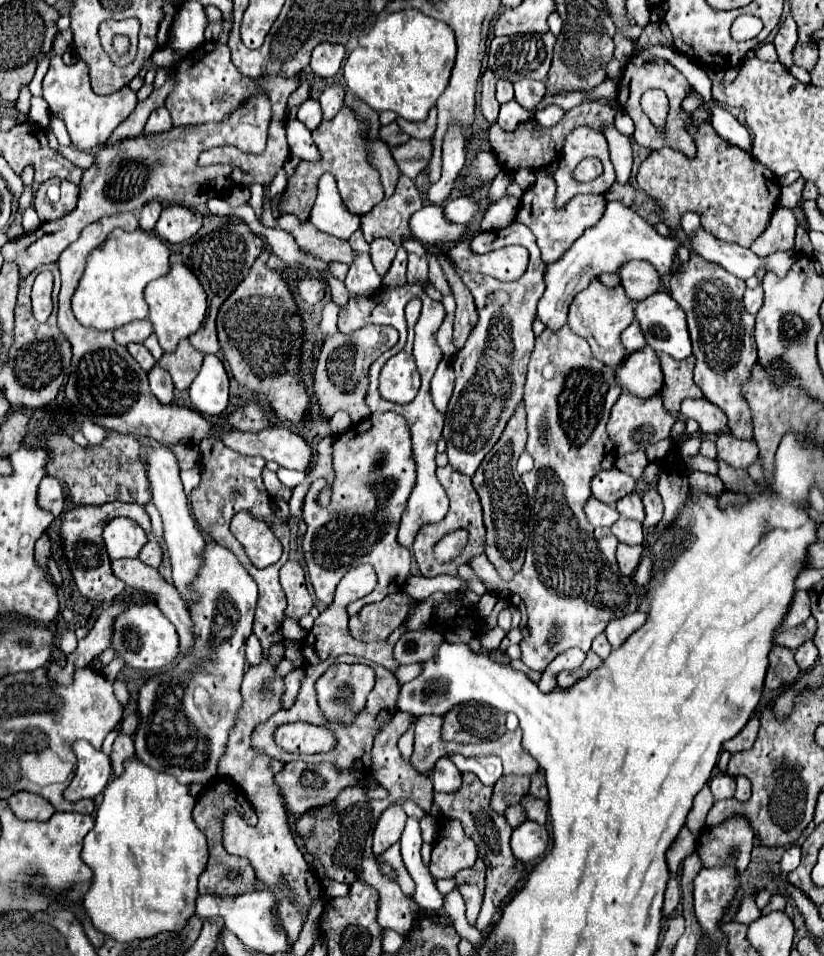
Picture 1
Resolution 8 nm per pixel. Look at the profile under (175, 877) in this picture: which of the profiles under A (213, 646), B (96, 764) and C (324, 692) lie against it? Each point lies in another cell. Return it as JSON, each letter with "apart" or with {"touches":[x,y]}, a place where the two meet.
{"A":{"touches":[161,771]},"B":{"touches":[106,785]},"C":"apart"}

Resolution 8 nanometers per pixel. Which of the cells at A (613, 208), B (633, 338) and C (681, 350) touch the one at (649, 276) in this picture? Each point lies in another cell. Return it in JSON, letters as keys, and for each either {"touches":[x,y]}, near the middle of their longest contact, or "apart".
{"A":{"touches":[643,260]},"B":"apart","C":{"touches":[649,295]}}

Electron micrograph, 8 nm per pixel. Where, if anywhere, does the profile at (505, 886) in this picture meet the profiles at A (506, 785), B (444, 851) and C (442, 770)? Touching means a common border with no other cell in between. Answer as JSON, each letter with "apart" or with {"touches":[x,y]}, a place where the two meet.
{"A":{"touches":[491,805]},"B":{"touches":[465,833]},"C":{"touches":[453,791]}}

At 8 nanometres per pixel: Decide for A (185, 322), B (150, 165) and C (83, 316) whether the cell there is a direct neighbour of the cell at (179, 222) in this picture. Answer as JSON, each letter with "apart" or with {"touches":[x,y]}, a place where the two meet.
{"A":"apart","B":{"touches":[182,204]},"C":{"touches":[161,238]}}

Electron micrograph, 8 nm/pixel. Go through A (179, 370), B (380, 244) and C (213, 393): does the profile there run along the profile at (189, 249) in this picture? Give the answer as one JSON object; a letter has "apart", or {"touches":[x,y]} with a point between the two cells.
{"A":{"touches":[195,347]},"B":"apart","C":{"touches":[212,353]}}

